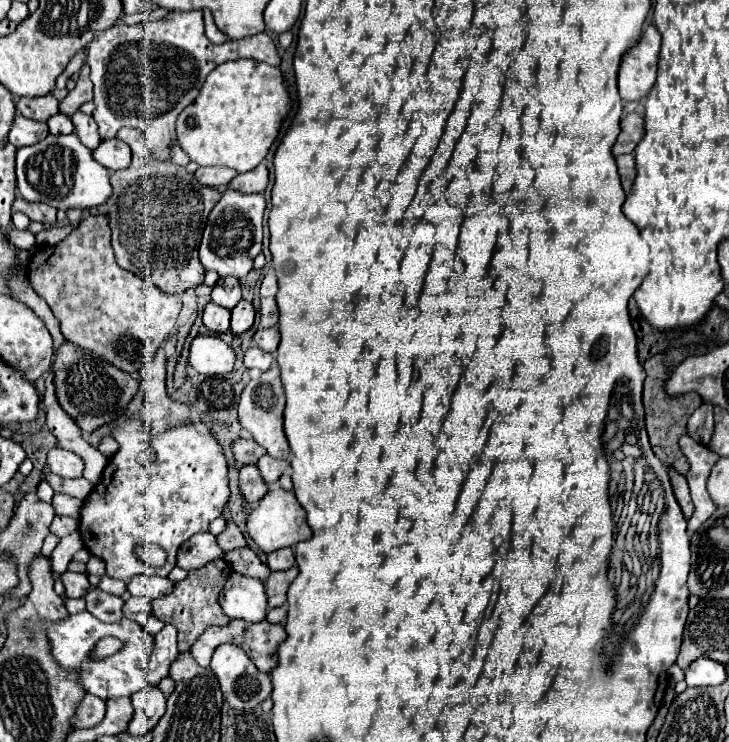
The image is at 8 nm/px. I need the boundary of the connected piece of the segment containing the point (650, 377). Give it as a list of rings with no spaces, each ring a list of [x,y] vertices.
[[[688,348],[688,350],[666,350],[664,354],[656,354],[652,358],[648,358],[644,362],[644,370],[646,370],[646,380],[644,380],[644,392],[642,392],[642,402],[646,408],[646,430],[648,430],[648,438],[652,444],[654,454],[662,460],[664,466],[674,466],[680,474],[688,474],[690,462],[688,458],[682,454],[680,450],[680,436],[688,434],[688,418],[692,416],[692,412],[696,408],[702,406],[702,398],[696,392],[688,392],[682,396],[666,396],[662,390],[662,382],[668,378],[668,374],[672,372],[672,368],[676,368],[676,364],[680,364],[686,356],[698,352],[696,348]]]

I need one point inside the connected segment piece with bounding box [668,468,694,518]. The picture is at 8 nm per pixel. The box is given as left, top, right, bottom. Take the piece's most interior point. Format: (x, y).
(679, 484)

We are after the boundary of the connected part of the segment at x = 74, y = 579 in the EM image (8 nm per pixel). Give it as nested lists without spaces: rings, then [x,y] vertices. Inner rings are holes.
[[[66,570],[66,572],[60,574],[60,580],[62,580],[64,588],[66,588],[66,596],[68,598],[80,598],[90,590],[86,574],[78,574],[78,572],[68,572]]]

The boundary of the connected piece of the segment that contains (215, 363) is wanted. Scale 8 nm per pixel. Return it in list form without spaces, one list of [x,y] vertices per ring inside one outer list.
[[[196,336],[190,344],[190,366],[206,376],[228,374],[234,368],[234,350],[218,336]]]

